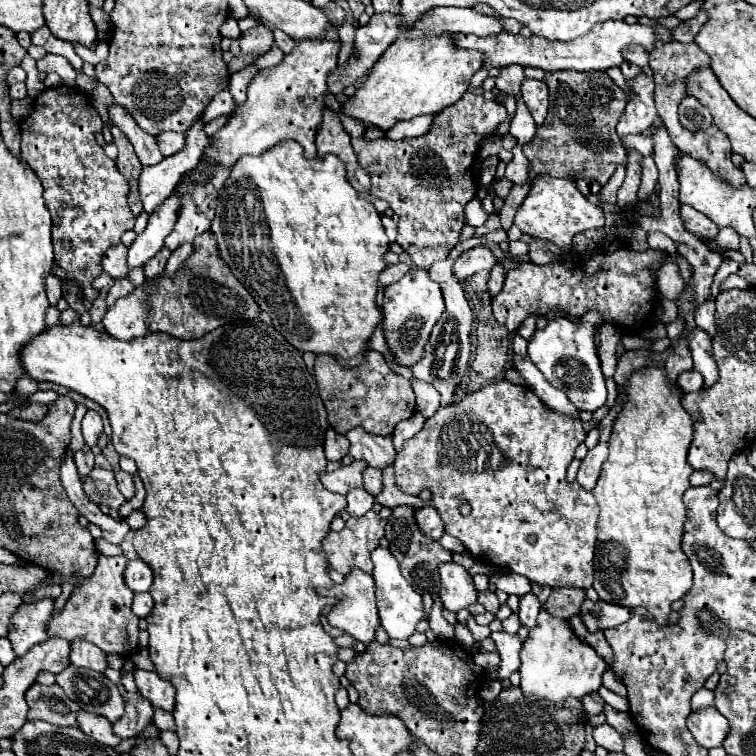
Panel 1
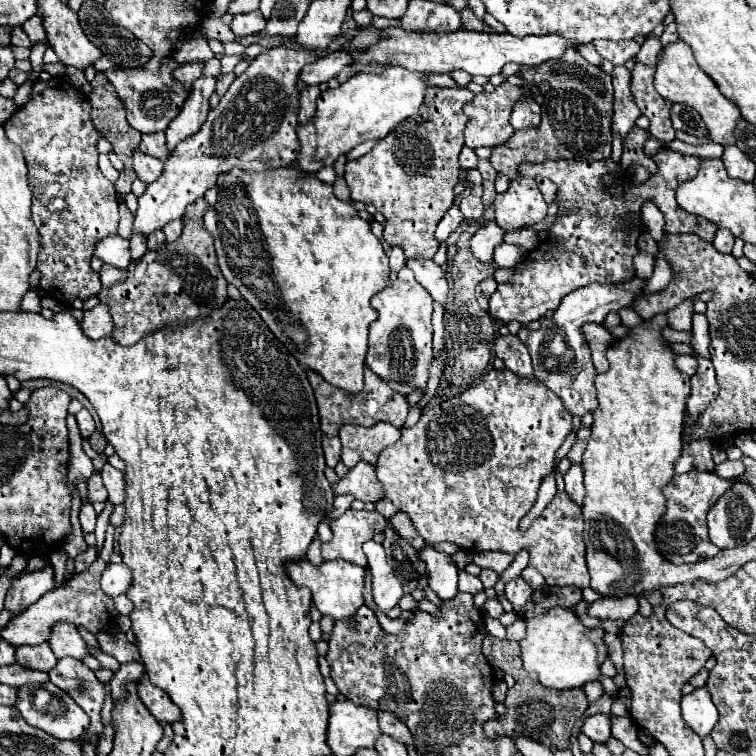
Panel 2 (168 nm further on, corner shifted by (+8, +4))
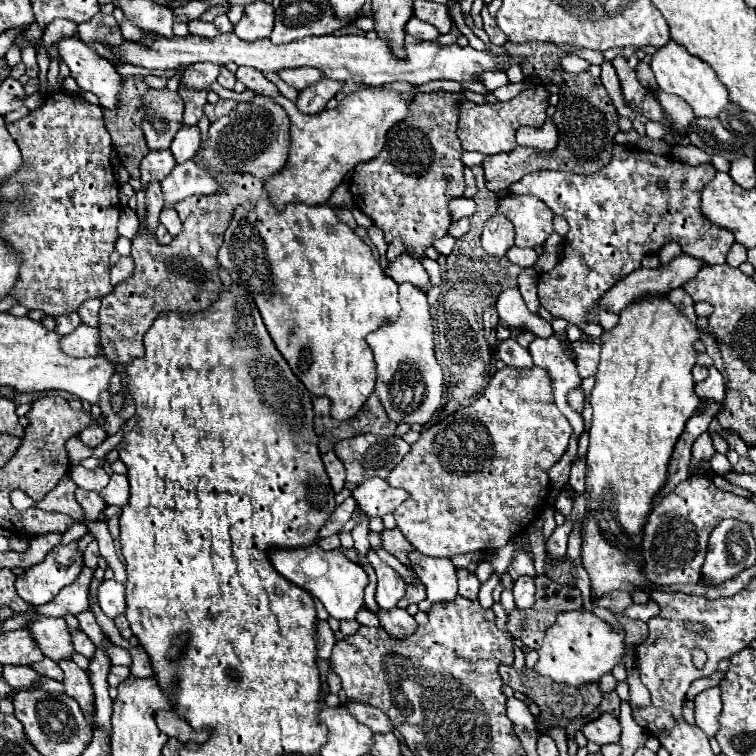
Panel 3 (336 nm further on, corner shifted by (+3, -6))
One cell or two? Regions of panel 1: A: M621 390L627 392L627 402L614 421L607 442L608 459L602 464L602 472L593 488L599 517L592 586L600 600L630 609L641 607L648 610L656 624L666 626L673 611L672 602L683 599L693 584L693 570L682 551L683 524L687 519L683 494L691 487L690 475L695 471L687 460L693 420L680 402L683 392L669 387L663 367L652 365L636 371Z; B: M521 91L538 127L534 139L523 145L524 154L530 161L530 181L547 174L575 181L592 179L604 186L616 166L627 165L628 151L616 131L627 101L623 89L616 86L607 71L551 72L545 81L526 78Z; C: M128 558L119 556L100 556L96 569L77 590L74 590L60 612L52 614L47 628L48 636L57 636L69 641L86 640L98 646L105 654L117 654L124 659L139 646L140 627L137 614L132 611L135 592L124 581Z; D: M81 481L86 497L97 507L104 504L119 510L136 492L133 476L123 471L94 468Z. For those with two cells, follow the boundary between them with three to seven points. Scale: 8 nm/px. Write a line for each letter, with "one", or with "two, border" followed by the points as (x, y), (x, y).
A: one
B: two, border (545, 81), (544, 83), (548, 91), (548, 107), (539, 127)
C: one
D: two, border (115, 471), (114, 477), (117, 489), (126, 499)

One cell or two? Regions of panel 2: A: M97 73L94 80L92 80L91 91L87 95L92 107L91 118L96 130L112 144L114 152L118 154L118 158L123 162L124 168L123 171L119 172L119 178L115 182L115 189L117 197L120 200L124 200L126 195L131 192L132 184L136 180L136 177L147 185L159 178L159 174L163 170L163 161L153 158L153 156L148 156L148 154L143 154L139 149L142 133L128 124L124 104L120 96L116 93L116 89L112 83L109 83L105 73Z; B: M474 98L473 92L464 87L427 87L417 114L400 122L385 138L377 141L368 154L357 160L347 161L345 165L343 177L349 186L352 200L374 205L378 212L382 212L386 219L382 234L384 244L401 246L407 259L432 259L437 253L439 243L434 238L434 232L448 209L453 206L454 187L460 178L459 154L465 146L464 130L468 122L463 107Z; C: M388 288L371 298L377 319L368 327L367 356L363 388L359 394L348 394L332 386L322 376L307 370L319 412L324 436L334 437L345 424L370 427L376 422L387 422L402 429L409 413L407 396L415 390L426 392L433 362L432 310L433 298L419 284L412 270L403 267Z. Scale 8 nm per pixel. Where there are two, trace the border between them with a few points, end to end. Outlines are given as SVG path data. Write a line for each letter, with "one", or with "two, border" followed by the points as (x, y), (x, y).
A: two, border (138, 149), (132, 155), (133, 172), (137, 176)
B: one
C: two, border (365, 367), (369, 367), (393, 389), (406, 396)

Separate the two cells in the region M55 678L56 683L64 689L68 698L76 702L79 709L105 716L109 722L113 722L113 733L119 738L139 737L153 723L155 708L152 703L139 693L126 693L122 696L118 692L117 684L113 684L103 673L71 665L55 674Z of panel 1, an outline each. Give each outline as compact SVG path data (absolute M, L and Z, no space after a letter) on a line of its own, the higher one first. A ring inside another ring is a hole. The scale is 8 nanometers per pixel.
M71 665L55 674L55 678L79 709L105 716L113 723L124 717L125 700L118 692L117 684L103 673Z
M126 693L123 698L125 714L113 723L113 733L123 739L139 737L139 734L153 723L155 708L139 693Z

